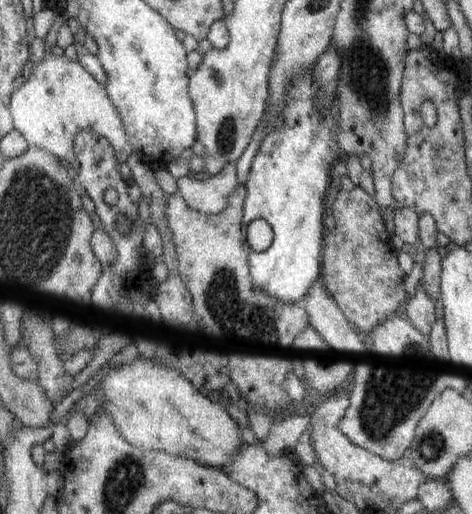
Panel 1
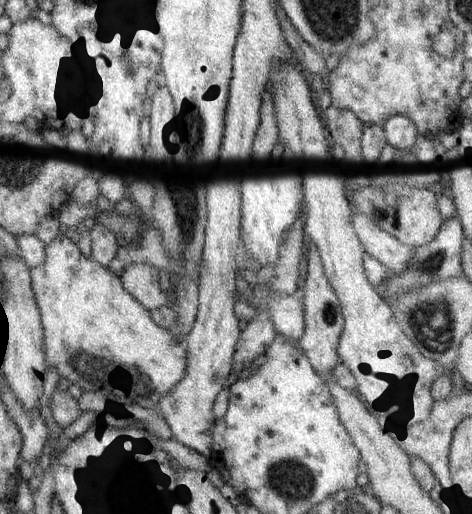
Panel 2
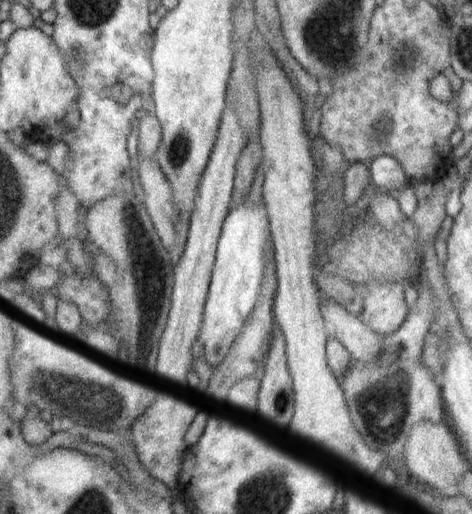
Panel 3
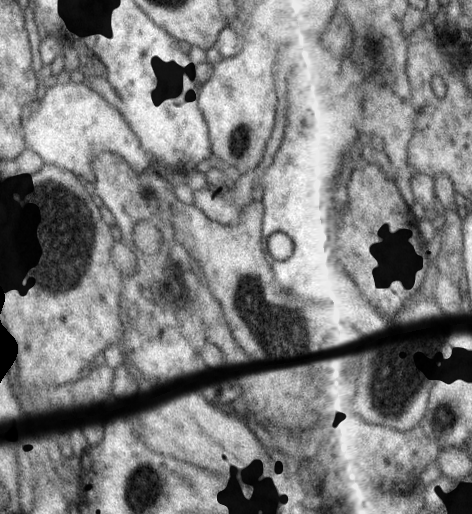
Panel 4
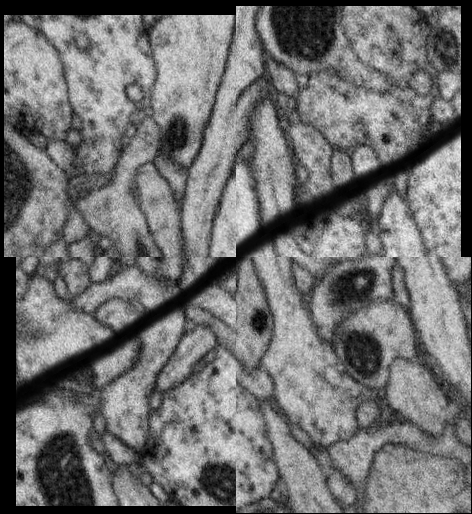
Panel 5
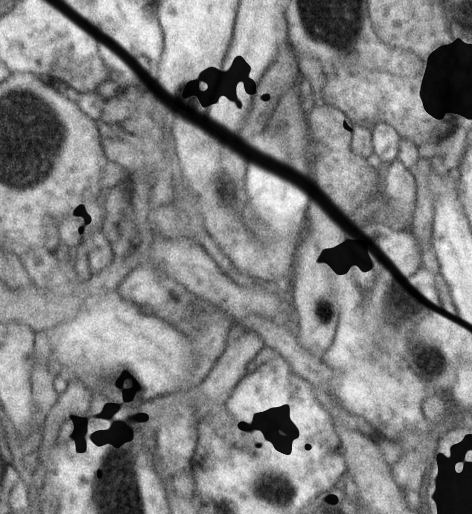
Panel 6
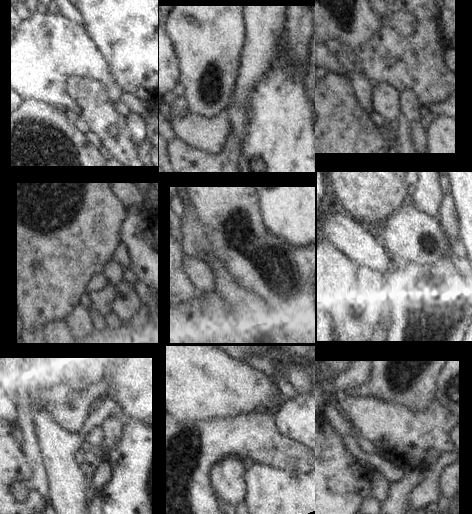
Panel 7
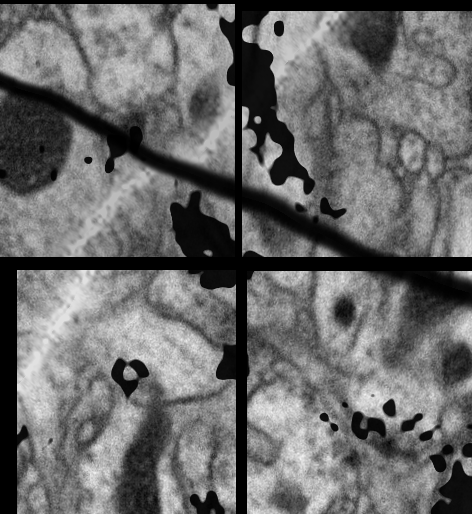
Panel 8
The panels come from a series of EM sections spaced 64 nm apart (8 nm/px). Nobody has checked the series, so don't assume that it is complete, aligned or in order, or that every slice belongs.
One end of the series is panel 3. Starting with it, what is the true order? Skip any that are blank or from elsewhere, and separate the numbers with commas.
3, 2, 5, 6, 8, 7, 1, 4

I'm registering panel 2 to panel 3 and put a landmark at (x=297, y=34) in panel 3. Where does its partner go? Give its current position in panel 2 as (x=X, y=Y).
(x=297, y=3)

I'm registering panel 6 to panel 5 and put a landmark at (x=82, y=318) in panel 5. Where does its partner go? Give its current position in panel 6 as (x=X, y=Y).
(x=104, y=292)

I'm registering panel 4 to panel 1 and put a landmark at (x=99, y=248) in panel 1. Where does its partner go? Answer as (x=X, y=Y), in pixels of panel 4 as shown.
(x=124, y=258)

